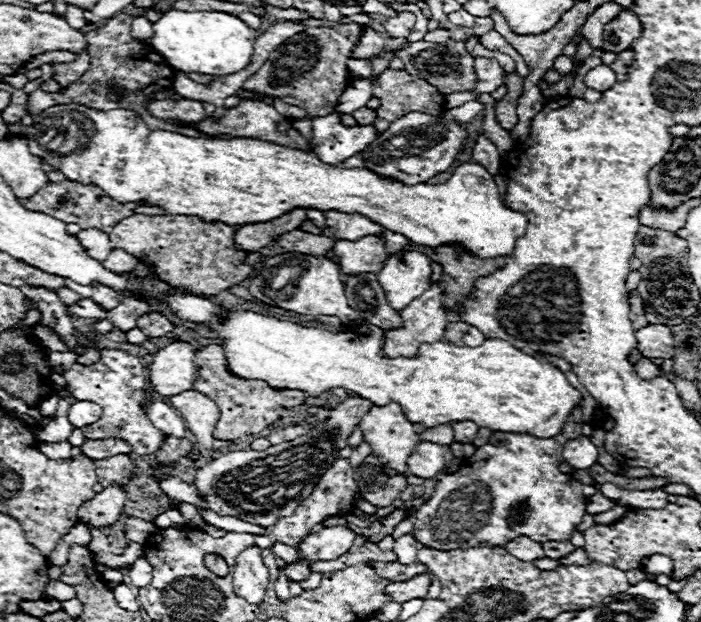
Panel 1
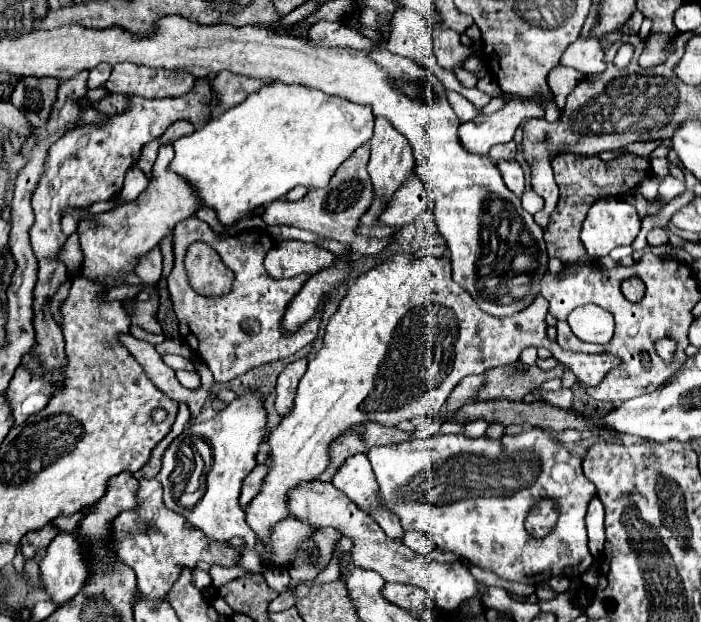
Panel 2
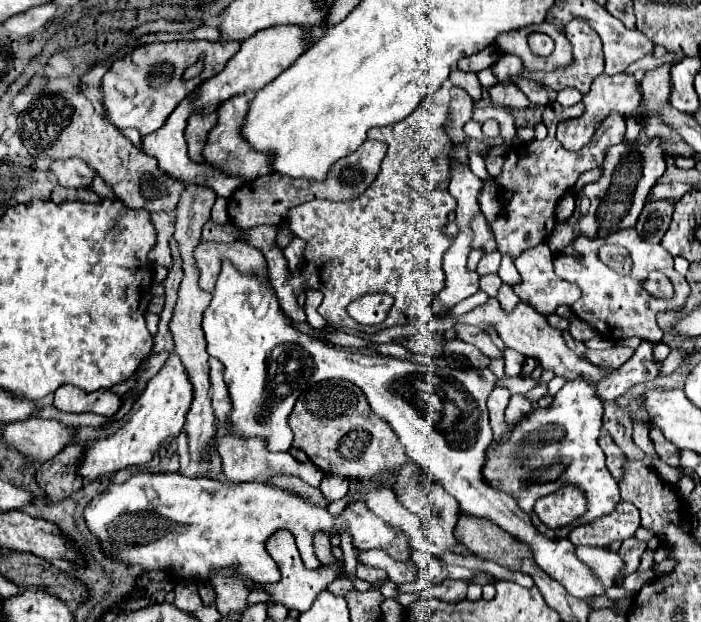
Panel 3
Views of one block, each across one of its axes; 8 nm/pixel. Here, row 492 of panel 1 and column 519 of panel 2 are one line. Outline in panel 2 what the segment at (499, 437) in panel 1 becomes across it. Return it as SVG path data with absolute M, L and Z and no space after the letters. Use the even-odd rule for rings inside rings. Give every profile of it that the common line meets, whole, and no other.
M532 428L532 430L526 430L526 432L520 432L520 434L514 434L514 436L508 436L504 434L500 440L492 440L488 436L482 436L482 438L466 438L464 434L438 434L438 436L432 436L432 438L426 438L426 440L408 440L408 442L402 442L402 444L384 444L384 446L374 446L368 450L368 460L372 464L372 470L376 474L376 480L378 480L378 488L380 488L380 498L382 498L382 504L400 518L402 522L402 528L404 530L418 530L430 538L434 538L436 546L444 552L454 552L466 560L470 560L472 564L478 564L480 568L486 568L486 570L492 570L494 574L498 574L500 578L504 580L510 580L510 582L522 582L522 584L530 584L530 586L538 586L542 580L548 580L552 576L582 576L594 562L590 550L588 550L588 536L586 536L586 524L584 524L584 516L586 516L586 508L588 508L588 502L596 496L596 486L584 476L582 472L582 458L580 456L574 456L570 454L560 442L554 442L554 438L542 430L542 428ZM544 498L550 498L558 504L560 508L560 518L556 522L556 528L542 540L538 538L532 538L526 528L524 528L524 518L528 514L528 508L532 508L534 504L538 504L540 500Z

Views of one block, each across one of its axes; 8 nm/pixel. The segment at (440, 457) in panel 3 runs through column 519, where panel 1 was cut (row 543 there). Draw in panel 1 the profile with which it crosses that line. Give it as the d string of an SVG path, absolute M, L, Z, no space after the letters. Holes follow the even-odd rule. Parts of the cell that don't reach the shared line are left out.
M518 536L516 540L510 540L506 546L502 546L510 556L516 556L520 560L536 560L536 558L542 558L544 556L544 550L542 550L542 544L540 542L534 542L530 540L528 536Z

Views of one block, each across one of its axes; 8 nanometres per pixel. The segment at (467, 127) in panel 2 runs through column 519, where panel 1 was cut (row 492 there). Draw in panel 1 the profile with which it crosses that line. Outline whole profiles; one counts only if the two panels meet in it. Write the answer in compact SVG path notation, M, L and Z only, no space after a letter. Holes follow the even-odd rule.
M112 484L108 488L104 488L102 492L98 492L92 500L86 500L80 508L78 508L78 518L84 524L92 524L92 526L110 526L118 520L122 508L126 502L126 490Z

